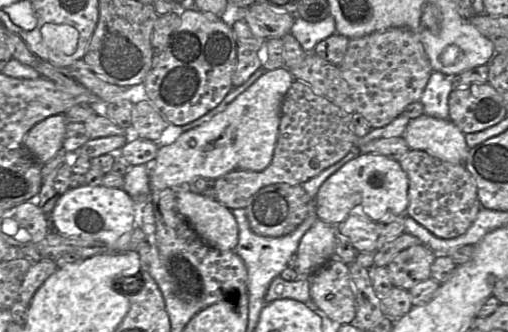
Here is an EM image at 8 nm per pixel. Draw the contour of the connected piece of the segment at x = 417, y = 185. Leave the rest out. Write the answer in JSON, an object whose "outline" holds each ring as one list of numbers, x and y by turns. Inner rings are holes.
{"outline":[[409,150,399,161,408,177,409,203,405,215,435,236,452,239,463,235,481,208,473,176,462,164,452,164,421,150]]}

